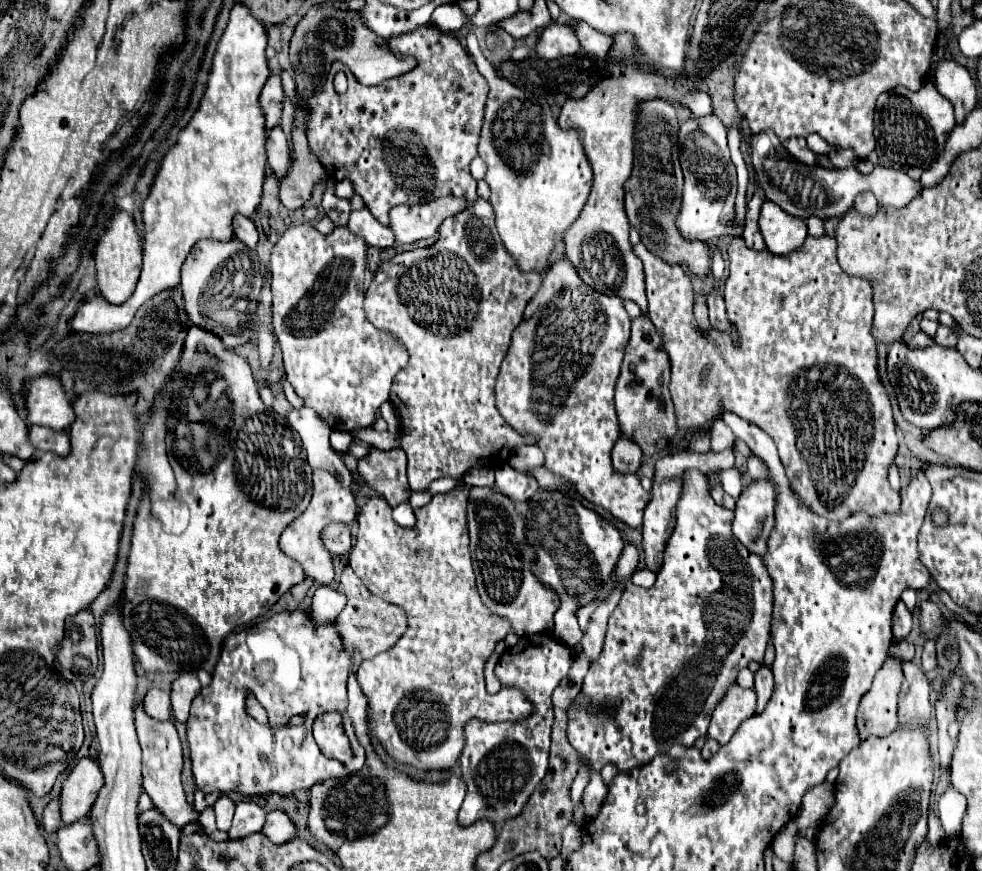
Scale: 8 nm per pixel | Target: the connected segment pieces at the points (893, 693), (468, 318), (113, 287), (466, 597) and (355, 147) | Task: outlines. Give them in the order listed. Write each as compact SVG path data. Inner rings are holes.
M888 657L888 661L874 677L870 691L860 701L856 719L856 729L860 737L866 735L884 737L898 729L900 685L902 685L900 661Z
M484 199L472 203L464 213L448 217L440 227L440 237L428 249L412 249L384 261L364 299L368 321L386 331L408 349L410 361L392 383L392 393L398 395L400 441L408 457L408 483L412 491L426 489L434 479L460 479L476 465L506 461L510 451L522 445L534 445L532 435L520 435L500 417L494 401L494 383L500 363L508 351L510 335L522 321L522 313L540 289L540 273L522 273L516 261L508 255L496 225L492 205Z
M122 209L114 211L112 223L106 229L106 233L100 237L94 253L94 263L98 271L98 291L100 295L112 303L112 305L122 305L136 289L140 271L142 271L142 245L140 237L136 231L136 225L128 213Z
M464 485L464 487L458 487L458 489L452 489L448 493L438 493L432 497L432 501L420 509L414 509L414 517L416 517L416 523L414 527L406 529L406 527L400 527L394 519L392 519L392 507L388 505L388 501L384 501L384 497L372 497L368 499L368 503L360 509L358 513L358 537L356 537L356 545L352 547L350 551L350 567L354 569L354 573L362 579L362 583L368 587L370 593L390 601L390 603L396 603L400 605L406 613L408 613L408 631L404 633L404 637L400 637L400 641L384 651L384 653L378 653L376 657L372 659L366 659L362 661L362 665L358 667L358 683L364 691L364 695L368 697L370 701L370 709L368 713L372 713L372 733L380 739L382 747L388 751L390 757L414 767L414 769L420 769L420 771L430 771L430 769L450 769L458 757L460 757L460 751L464 747L464 725L470 721L470 719L480 719L480 721L522 721L524 717L530 717L532 715L532 705L528 701L528 697L516 689L516 687L502 687L498 693L490 695L486 691L486 685L484 685L484 659L490 657L490 653L494 651L496 643L498 641L504 641L504 637L510 633L510 625L508 625L508 619L492 613L490 609L486 609L480 601L480 595L476 591L476 579L474 579L474 571L472 571L472 561L470 561L470 551L468 551L468 529L466 529L466 503L468 503L468 491L470 487Z
M424 25L408 35L392 37L390 49L394 53L414 55L418 59L418 67L400 77L386 79L376 87L364 87L344 63L336 61L332 63L322 89L312 93L306 103L310 113L308 143L312 153L316 153L330 179L352 181L354 193L364 199L364 205L382 225L386 225L388 211L402 203L414 205L432 197L448 195L466 197L468 201L478 199L476 179L470 175L470 161L478 155L476 145L484 123L484 105L488 97L486 79L478 73L474 61L460 47L458 39L440 33L430 25ZM338 71L344 71L348 77L348 89L344 93L336 93L332 87L332 75Z

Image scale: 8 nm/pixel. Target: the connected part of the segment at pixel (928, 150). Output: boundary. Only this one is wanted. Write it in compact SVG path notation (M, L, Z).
M924 83L924 87L916 93L906 87L896 87L878 97L876 103L876 153L882 167L894 167L912 177L920 177L930 165L942 155L946 135L956 125L952 117L952 105L944 99L934 83Z

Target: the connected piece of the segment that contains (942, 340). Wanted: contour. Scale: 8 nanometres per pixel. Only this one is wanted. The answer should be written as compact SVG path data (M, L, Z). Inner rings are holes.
M940 325L940 327L938 327L938 331L936 331L934 341L936 341L936 345L940 345L940 347L954 349L954 347L956 347L956 343L958 343L958 337L956 337L956 335L954 335L954 333L952 333L948 327Z

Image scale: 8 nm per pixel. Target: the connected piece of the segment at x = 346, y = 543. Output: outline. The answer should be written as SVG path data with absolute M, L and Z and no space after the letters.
M330 523L328 529L324 529L324 545L332 555L348 553L352 547L350 527L346 523Z

